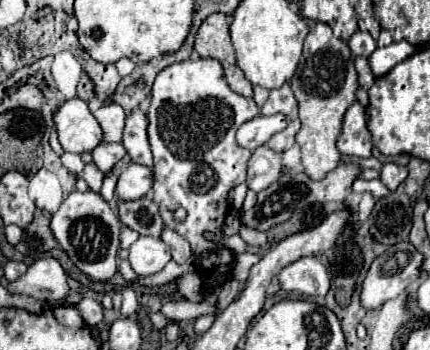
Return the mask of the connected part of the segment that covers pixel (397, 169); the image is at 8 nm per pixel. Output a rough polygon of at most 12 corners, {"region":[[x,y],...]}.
{"region":[[384,164],[380,180],[396,190],[406,178],[408,168]]}

